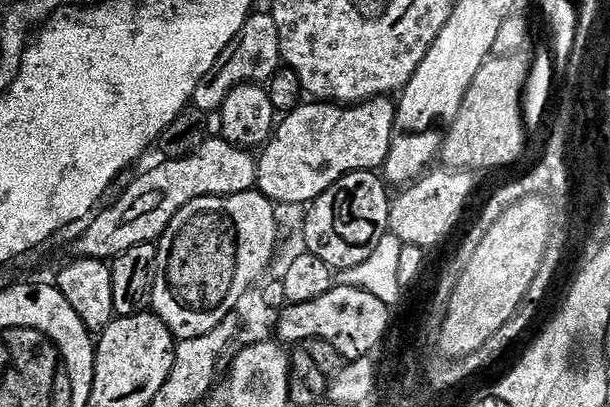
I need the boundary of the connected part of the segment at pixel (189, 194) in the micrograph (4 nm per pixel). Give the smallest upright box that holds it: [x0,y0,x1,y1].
[75,137,259,261]

